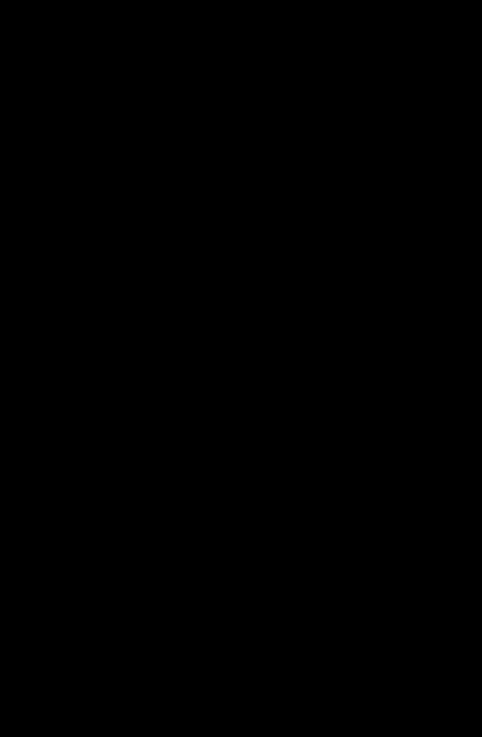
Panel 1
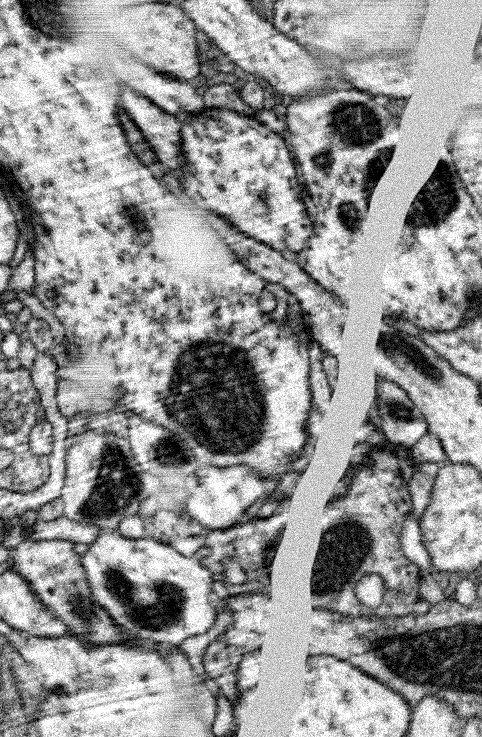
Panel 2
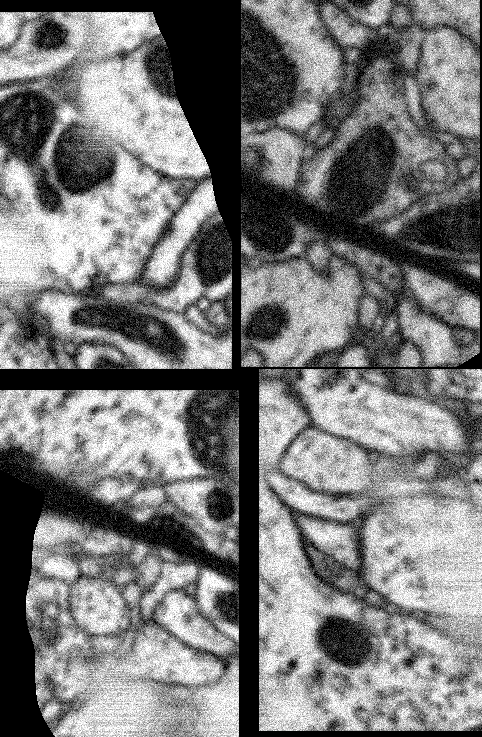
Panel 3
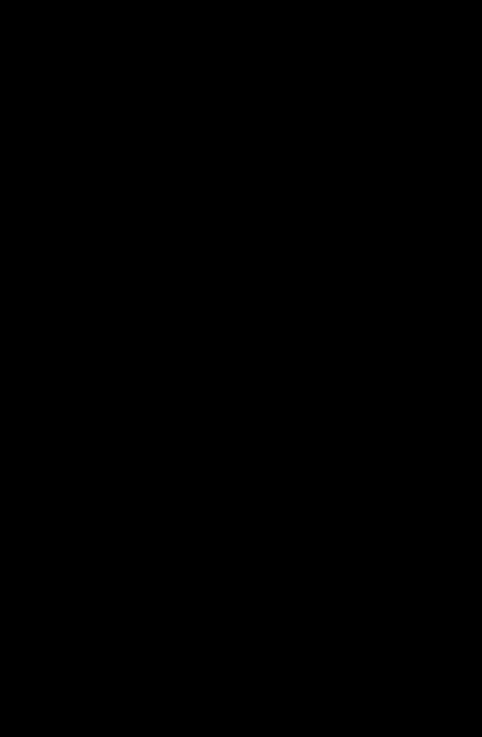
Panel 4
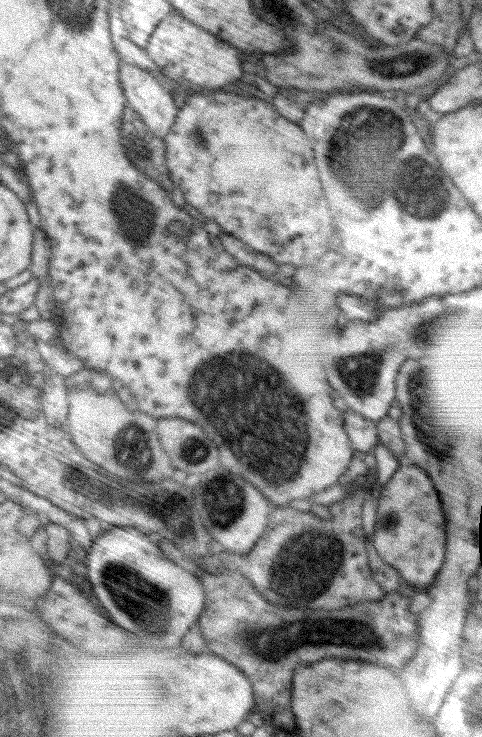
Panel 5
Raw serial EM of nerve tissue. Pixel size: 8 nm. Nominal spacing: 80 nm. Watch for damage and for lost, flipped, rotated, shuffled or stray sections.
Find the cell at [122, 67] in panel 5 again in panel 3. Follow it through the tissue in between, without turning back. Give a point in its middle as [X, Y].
[341, 541]

